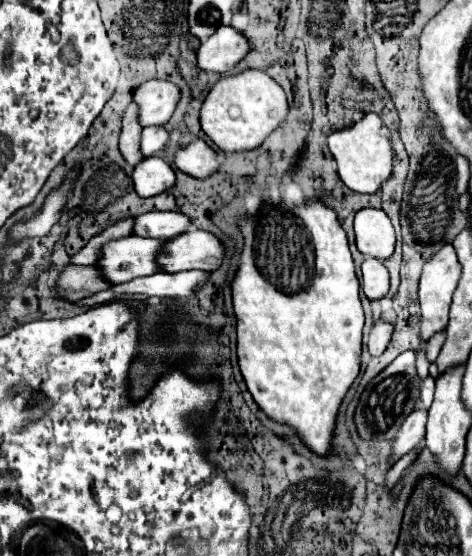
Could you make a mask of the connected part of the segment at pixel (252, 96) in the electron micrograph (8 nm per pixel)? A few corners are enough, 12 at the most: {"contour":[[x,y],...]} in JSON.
{"contour":[[266,72],[216,82],[200,110],[220,150],[244,152],[290,106]]}

